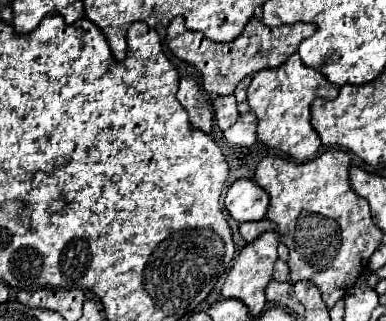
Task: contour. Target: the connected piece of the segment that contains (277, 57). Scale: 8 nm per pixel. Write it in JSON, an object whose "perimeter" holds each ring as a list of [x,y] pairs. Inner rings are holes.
{"perimeter":[[[175,17],[167,27],[167,45],[179,59],[195,65],[195,69],[201,75],[201,87],[209,95],[217,97],[217,95],[233,95],[237,83],[243,77],[255,75],[261,69],[279,67],[281,63],[285,63],[287,57],[297,51],[299,43],[311,37],[315,31],[317,27],[313,23],[267,27],[257,17],[253,17],[237,39],[229,43],[215,43],[215,41],[209,41],[201,31],[187,31],[183,25],[183,17]]]}

